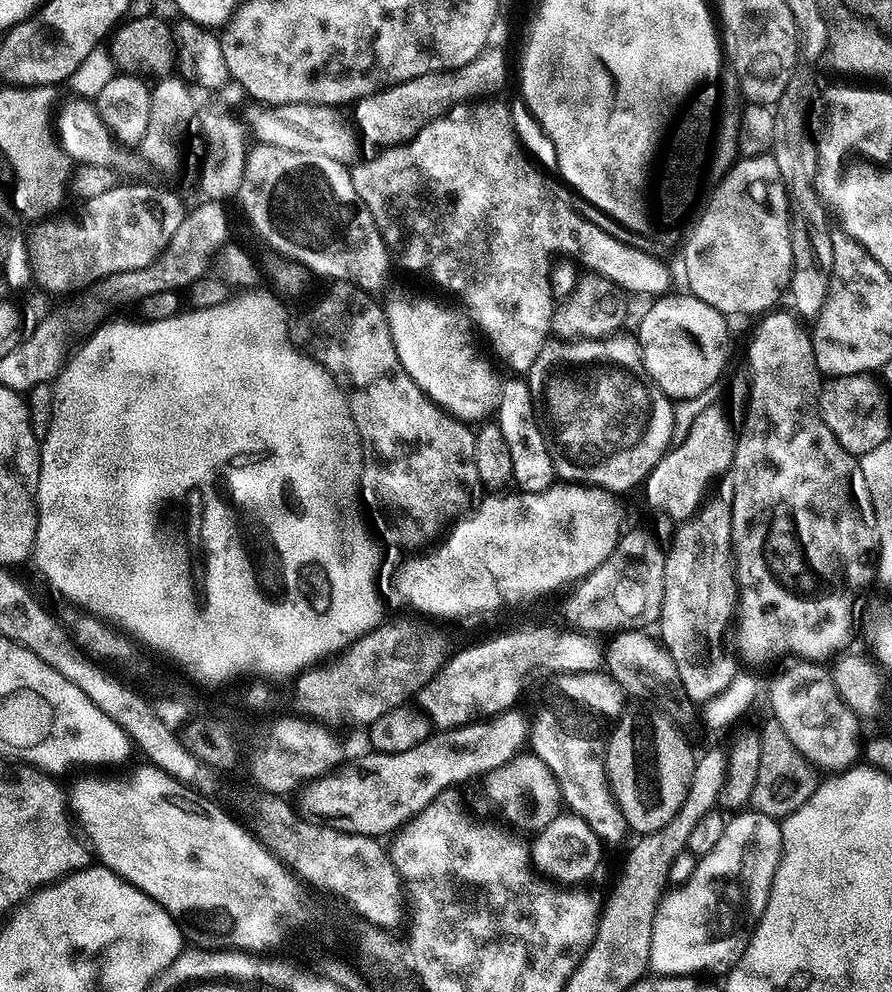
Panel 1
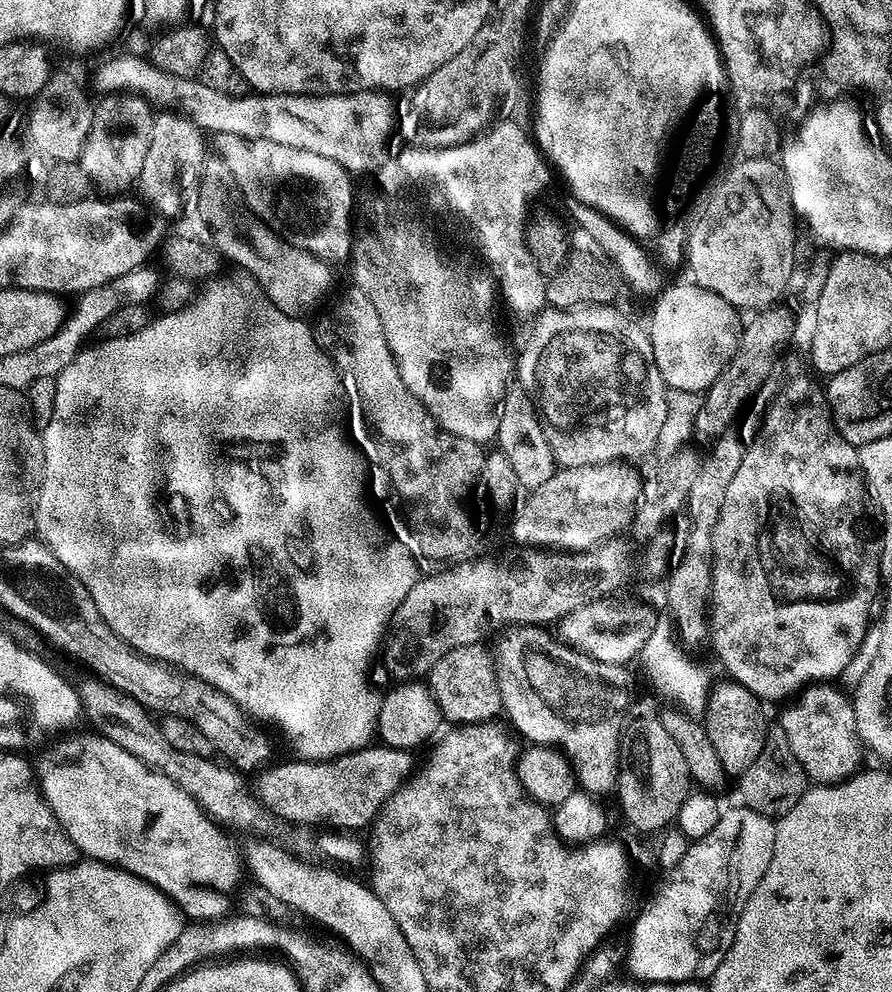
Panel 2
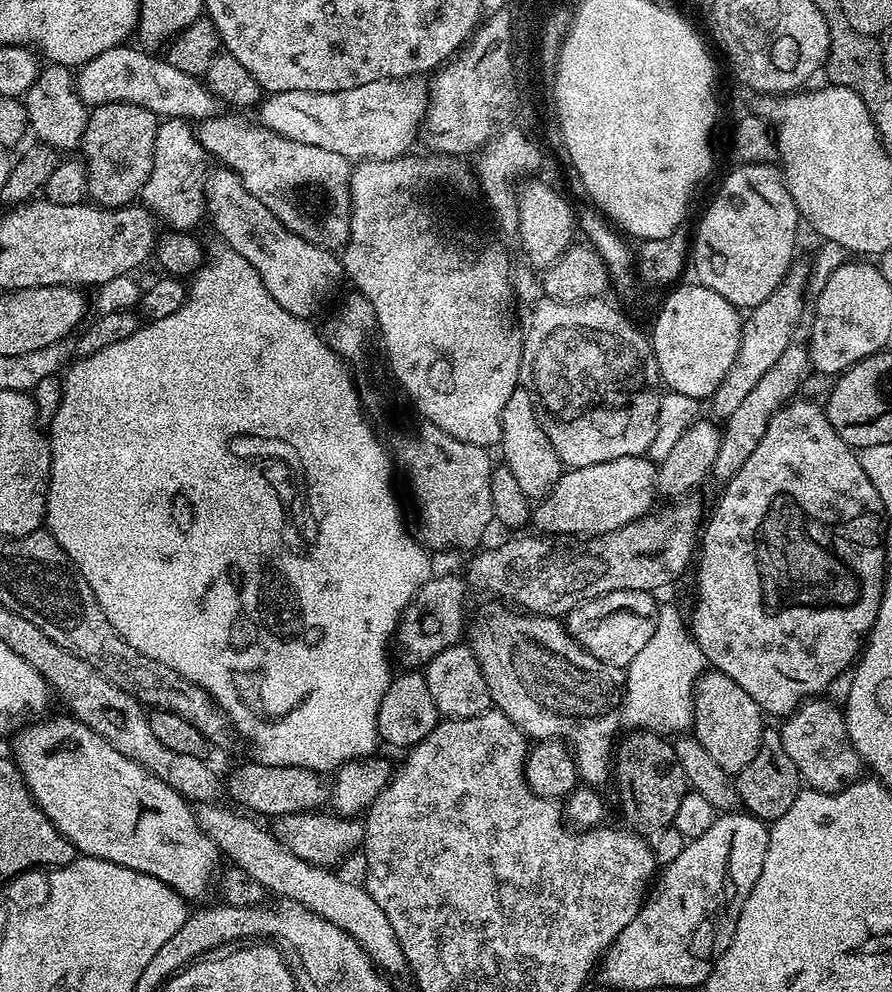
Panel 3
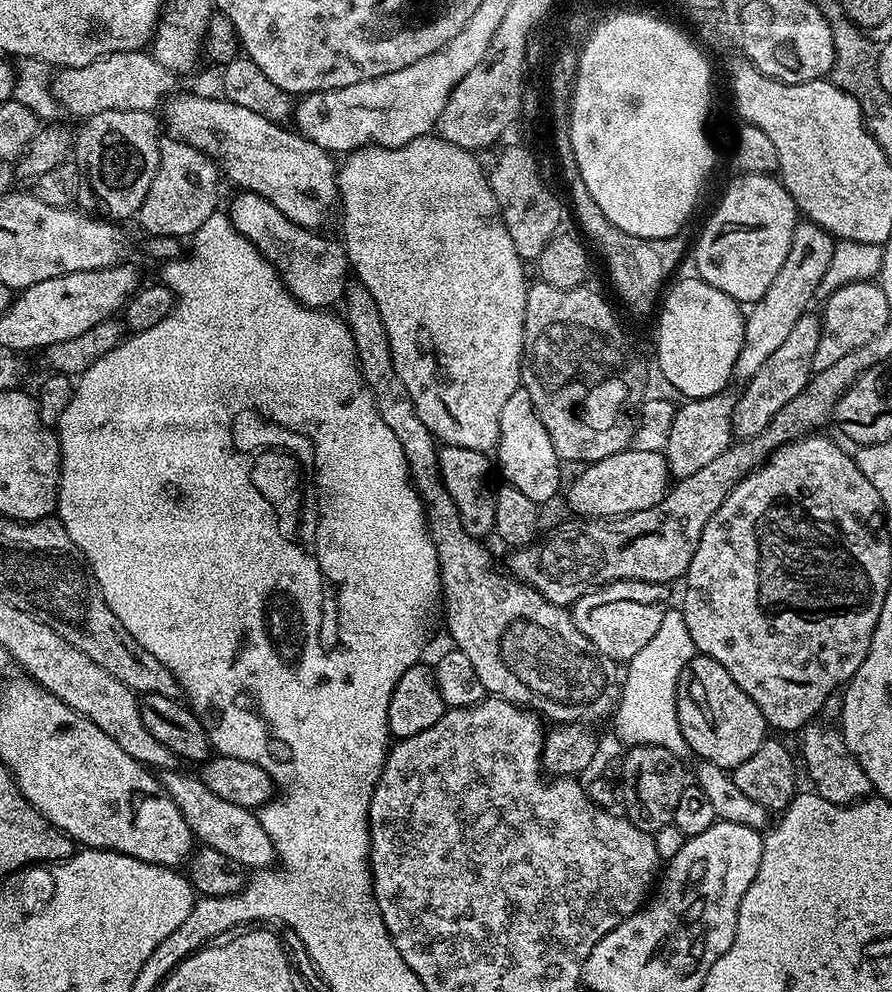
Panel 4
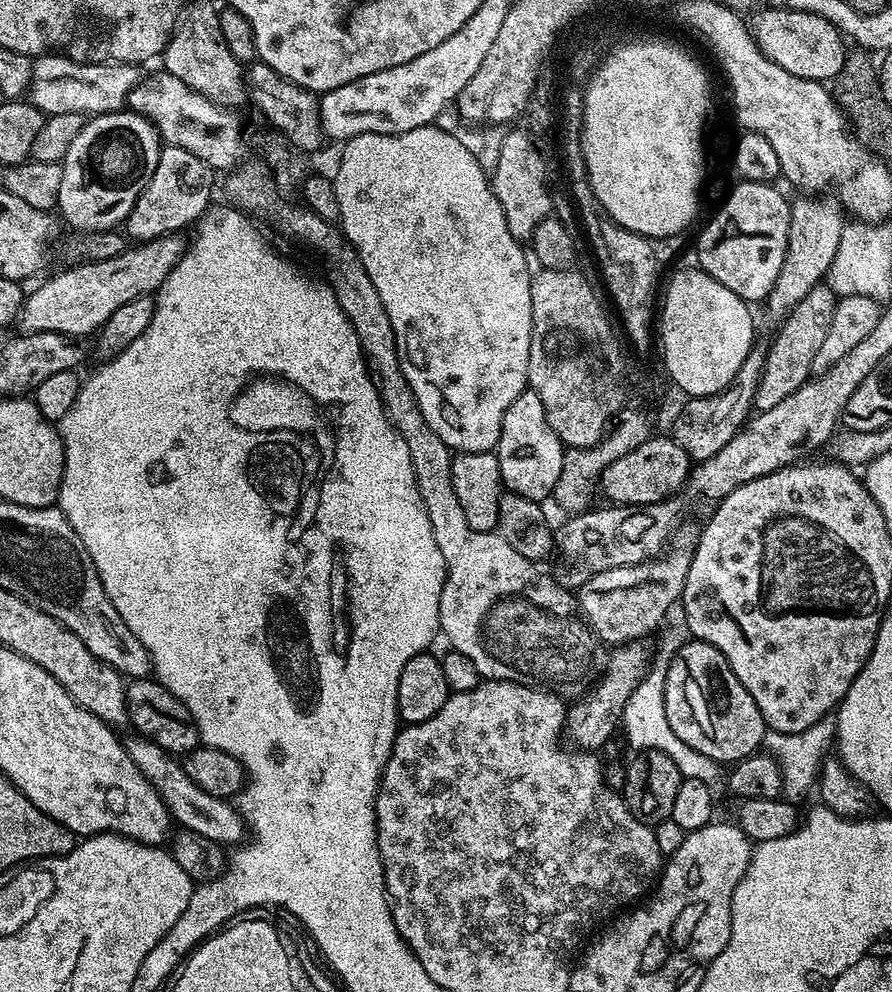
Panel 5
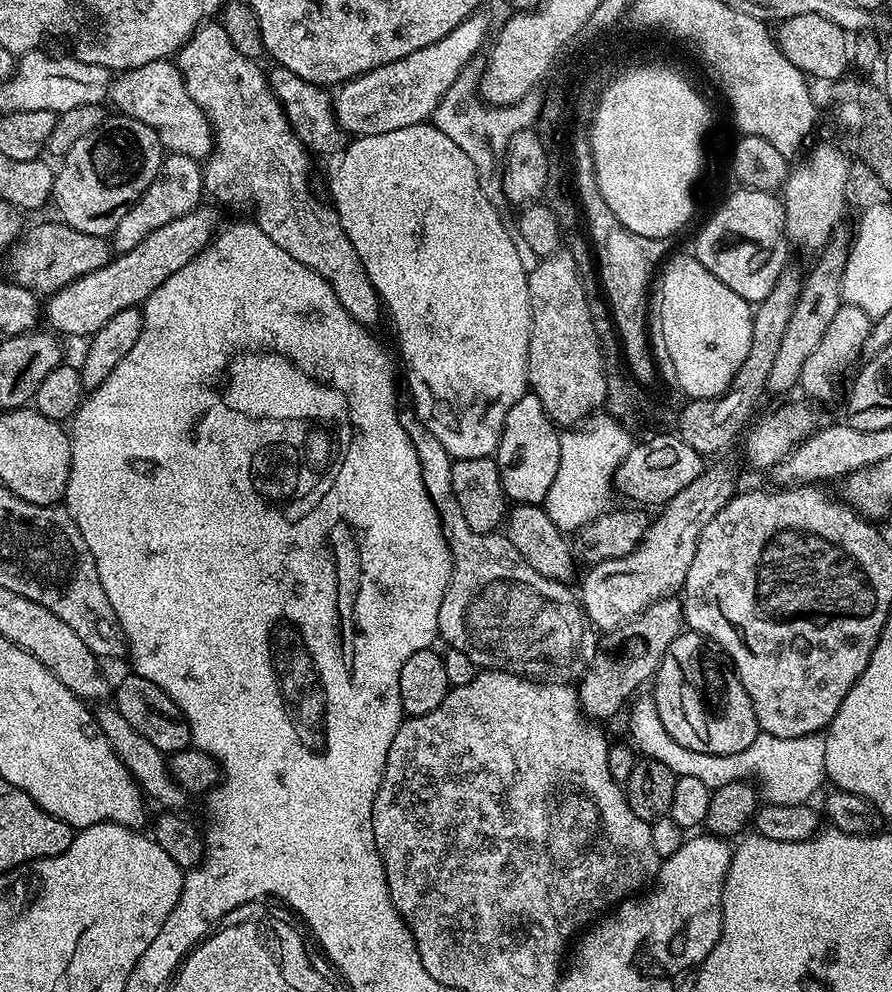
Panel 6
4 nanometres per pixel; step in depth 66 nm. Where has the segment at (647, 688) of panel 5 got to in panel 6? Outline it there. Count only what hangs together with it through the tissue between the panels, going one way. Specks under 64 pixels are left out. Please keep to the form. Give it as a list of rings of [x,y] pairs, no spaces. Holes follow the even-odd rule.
[[[641,695],[631,705],[631,708],[633,707],[632,717],[629,718],[628,724],[632,727],[633,741],[631,740],[631,743],[640,752],[641,750],[644,751],[641,753],[647,759],[662,762],[662,766],[666,766],[676,777],[697,776],[702,778],[702,782],[706,782],[709,786],[719,786],[728,784],[731,780],[748,778],[748,768],[752,768],[752,752],[742,750],[738,754],[730,754],[729,756],[711,756],[710,754],[695,752],[678,742],[674,742],[674,738],[670,738],[670,734],[666,734],[666,726],[662,726],[662,722],[658,718],[655,699],[651,695],[643,696]]]

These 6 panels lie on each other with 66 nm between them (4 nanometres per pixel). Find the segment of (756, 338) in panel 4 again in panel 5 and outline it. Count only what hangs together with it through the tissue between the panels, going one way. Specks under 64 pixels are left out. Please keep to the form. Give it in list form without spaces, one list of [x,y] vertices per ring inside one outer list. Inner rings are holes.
[[[800,198],[791,201],[790,234],[786,246],[786,258],[782,262],[782,270],[778,270],[778,278],[770,290],[766,307],[768,316],[773,322],[779,322],[788,315],[814,286],[820,284],[828,275],[834,262],[834,254],[838,254],[838,242],[842,242],[842,230],[846,216],[835,203],[824,200],[828,198]]]

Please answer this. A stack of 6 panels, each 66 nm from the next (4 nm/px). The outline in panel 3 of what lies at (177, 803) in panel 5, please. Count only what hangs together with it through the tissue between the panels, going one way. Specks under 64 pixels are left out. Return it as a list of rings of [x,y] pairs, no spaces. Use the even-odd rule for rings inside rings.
[[[220,802],[205,803],[203,808],[204,816],[202,812],[200,820],[202,830],[227,859],[229,856],[236,863],[233,865],[239,871],[250,874],[250,878],[257,880],[269,893],[278,892],[287,901],[302,904],[331,924],[345,928],[385,973],[405,970],[404,948],[396,937],[394,926],[390,924],[390,918],[386,918],[382,906],[378,906],[378,902],[368,893],[367,887],[360,885],[359,888],[358,885],[335,876],[327,867],[302,859],[285,846],[283,840],[273,833],[272,837],[262,825],[250,820],[252,818],[249,815],[239,816],[238,813],[223,808]]]

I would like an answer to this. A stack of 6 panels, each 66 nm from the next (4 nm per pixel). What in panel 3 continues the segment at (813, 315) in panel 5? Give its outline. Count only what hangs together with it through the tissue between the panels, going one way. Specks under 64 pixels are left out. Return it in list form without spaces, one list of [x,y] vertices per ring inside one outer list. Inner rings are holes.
[[[800,342],[786,346],[786,350],[782,350],[778,362],[774,362],[774,366],[770,366],[770,370],[766,370],[765,376],[754,386],[754,390],[750,390],[749,396],[739,404],[738,410],[734,410],[734,414],[728,416],[722,428],[718,458],[711,471],[713,477],[717,476],[720,482],[727,482],[732,479],[734,473],[742,470],[742,466],[746,462],[746,458],[750,458],[754,446],[758,446],[758,442],[762,442],[762,434],[766,434],[766,426],[770,426],[770,418],[774,418],[777,410],[784,407],[799,393],[796,391],[803,386],[808,372],[810,373],[810,361],[807,347]]]

